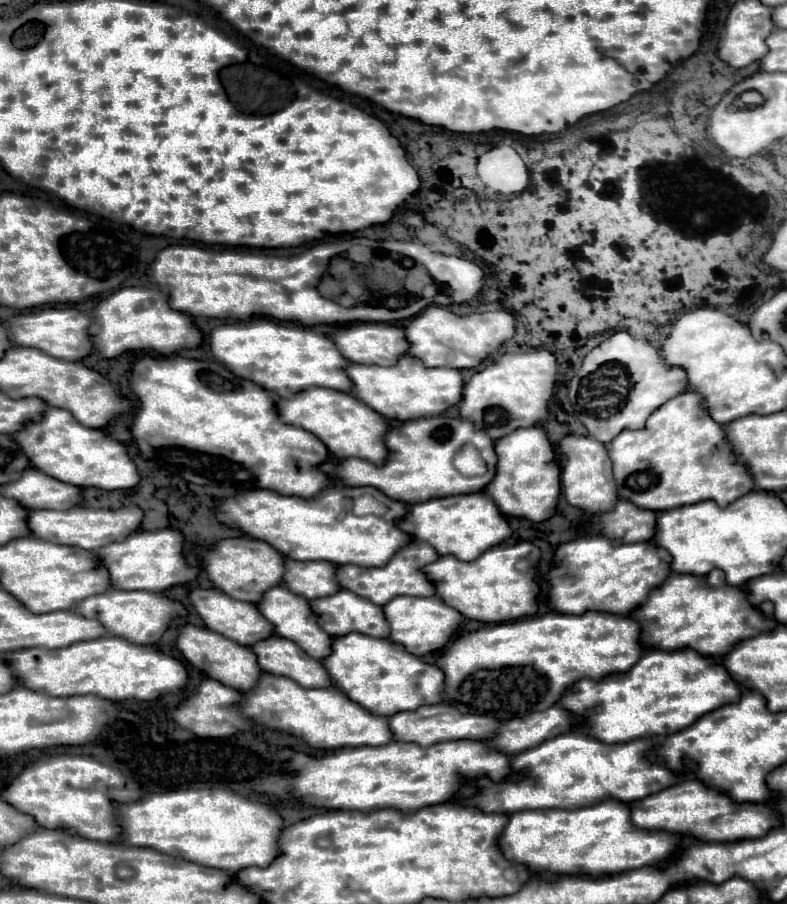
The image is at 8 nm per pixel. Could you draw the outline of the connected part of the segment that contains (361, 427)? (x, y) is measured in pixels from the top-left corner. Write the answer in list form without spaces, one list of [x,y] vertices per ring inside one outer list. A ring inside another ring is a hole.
[[[313,387],[303,393],[293,395],[291,399],[279,399],[277,411],[281,419],[289,425],[303,427],[317,435],[337,459],[349,459],[349,457],[361,457],[371,463],[383,465],[389,451],[385,447],[385,433],[389,429],[383,415],[377,415],[371,407],[365,407],[353,393],[341,393],[333,389]]]

